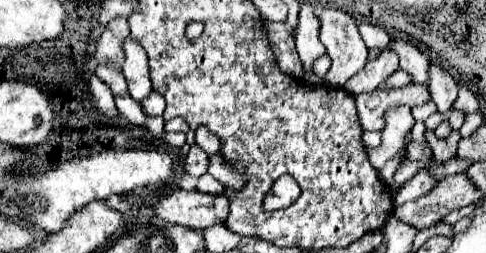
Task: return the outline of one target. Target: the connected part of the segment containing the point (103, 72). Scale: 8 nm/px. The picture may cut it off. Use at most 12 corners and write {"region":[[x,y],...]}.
{"region":[[99,65],[99,79],[111,87],[113,95],[127,93],[127,81],[119,69]]}

